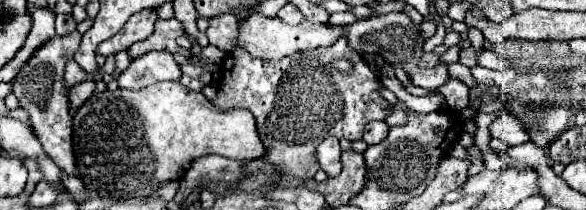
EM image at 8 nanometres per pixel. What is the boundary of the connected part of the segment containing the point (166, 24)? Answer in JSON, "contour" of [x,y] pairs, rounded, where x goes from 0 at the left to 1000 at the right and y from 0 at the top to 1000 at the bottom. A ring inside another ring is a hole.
{"contour":[[[299,86],[268,95],[265,105],[265,152],[251,190],[244,190],[237,210],[227,210],[217,238],[217,257],[220,257],[224,286],[230,286],[230,276],[237,276],[237,267],[244,267],[258,238],[282,238],[282,248],[292,248],[292,257],[302,257],[302,248],[305,257],[323,257],[323,238],[312,238],[299,200],[305,171],[312,171],[312,114],[305,95],[299,95]]]}

